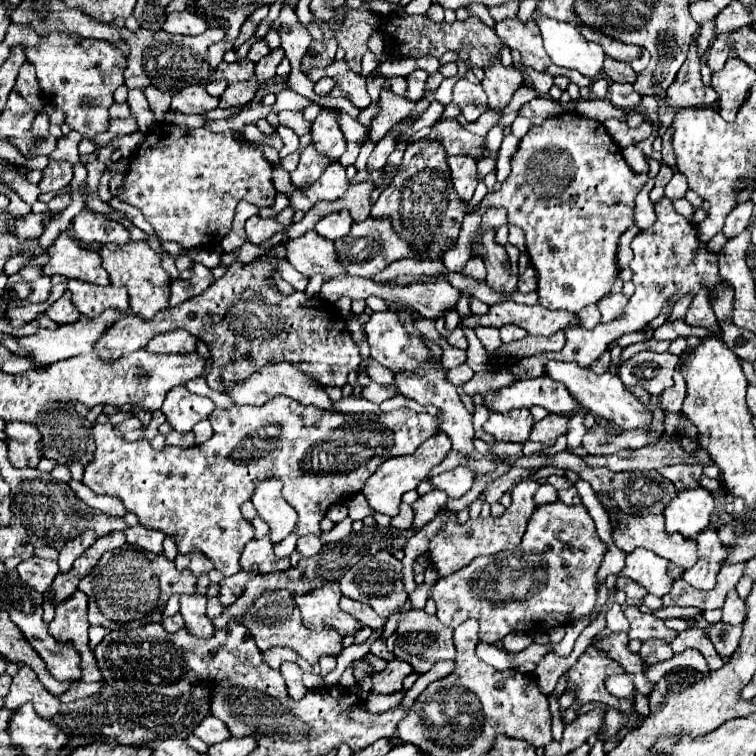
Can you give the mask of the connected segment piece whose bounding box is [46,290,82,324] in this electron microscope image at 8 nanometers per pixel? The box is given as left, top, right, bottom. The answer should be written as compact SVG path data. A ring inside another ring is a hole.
M68 290L46 310L46 316L50 320L54 320L56 324L74 324L80 320L80 312L72 306L72 300L70 300L72 294L68 294Z

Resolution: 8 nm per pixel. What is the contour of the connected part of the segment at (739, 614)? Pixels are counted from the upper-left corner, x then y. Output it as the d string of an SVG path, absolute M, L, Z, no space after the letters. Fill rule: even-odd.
M730 590L722 608L722 622L724 624L740 624L744 622L744 600L736 594L736 590Z

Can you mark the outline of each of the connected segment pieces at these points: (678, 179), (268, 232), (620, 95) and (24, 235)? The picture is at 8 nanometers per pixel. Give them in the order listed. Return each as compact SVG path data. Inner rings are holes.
M674 172L672 180L670 180L668 186L666 186L666 196L668 196L670 200L678 200L678 198L684 198L686 190L688 190L688 184L684 182L684 174Z
M248 218L246 220L246 234L248 234L248 240L252 244L262 244L264 240L268 240L270 236L274 236L276 232L284 230L282 224L276 222L276 218Z
M612 82L608 88L610 102L620 110L632 110L640 104L640 96L632 90L632 84L616 84Z
M44 212L44 214L26 214L24 218L16 218L14 220L14 228L12 228L12 234L20 240L32 240L32 238L38 238L42 236L44 228L46 228L46 222L50 218L54 218L56 214L54 212Z

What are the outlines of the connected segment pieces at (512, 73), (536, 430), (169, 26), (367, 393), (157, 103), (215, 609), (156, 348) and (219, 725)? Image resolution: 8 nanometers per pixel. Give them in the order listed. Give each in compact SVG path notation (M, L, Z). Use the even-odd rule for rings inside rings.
M494 58L492 64L484 68L482 80L482 88L488 96L488 108L502 112L522 84L524 76L516 66L504 66L500 58Z
M548 414L544 420L536 422L532 426L532 434L530 434L530 440L532 442L546 442L546 440L556 440L558 436L566 434L568 432L568 420L570 418L564 418L560 414Z
M172 12L168 14L168 20L164 22L164 30L170 34L190 34L190 36L198 36L204 34L208 30L208 24L198 18L196 14L186 12Z
M370 382L368 386L364 386L364 388L362 388L360 398L366 398L366 400L370 400L370 402L380 404L380 402L384 402L386 398L392 398L392 394L394 394L394 390L384 390L380 384Z
M148 86L148 88L144 90L144 94L146 94L146 98L148 98L148 104L150 104L152 112L156 114L156 120L160 120L160 118L164 116L164 112L170 108L170 102L172 102L174 92L160 92L160 90L156 90L154 86Z
M212 584L206 596L208 596L208 618L218 618L224 612L224 608L218 602L218 586Z
M174 330L174 332L166 332L152 338L146 350L152 350L156 354L186 354L196 350L196 342L198 338L194 338L186 330Z
M214 716L204 718L204 722L194 730L194 736L198 736L206 744L218 744L232 738L232 734L228 732L228 726Z

